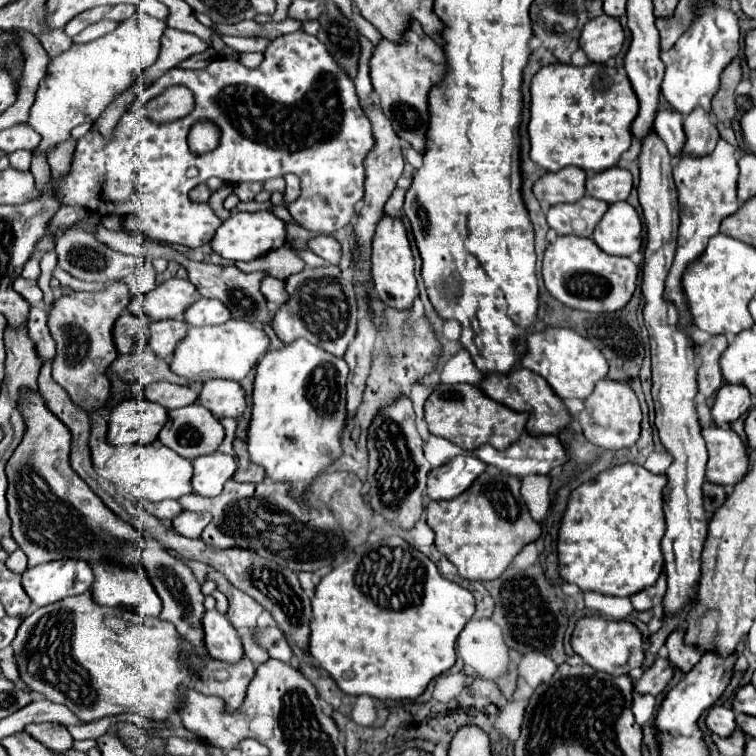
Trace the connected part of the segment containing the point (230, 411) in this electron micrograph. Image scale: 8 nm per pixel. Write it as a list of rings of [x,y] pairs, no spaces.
[[[209,380],[201,388],[201,404],[217,418],[239,418],[247,406],[245,390],[239,382]]]

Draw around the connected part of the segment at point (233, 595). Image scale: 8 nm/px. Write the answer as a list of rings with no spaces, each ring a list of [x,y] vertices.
[[[209,570],[205,574],[205,580],[213,580],[217,584],[217,588],[227,597],[229,601],[227,618],[237,630],[257,626],[257,618],[263,612],[263,608],[254,599],[239,588],[231,586],[231,582],[227,582],[227,578],[223,578],[223,574],[219,574],[217,570]]]

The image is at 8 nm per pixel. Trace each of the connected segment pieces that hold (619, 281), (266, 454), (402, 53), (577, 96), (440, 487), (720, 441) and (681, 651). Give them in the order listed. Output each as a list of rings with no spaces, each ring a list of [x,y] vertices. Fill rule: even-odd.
[[[559,236],[543,258],[545,288],[565,306],[587,312],[615,312],[623,308],[637,286],[639,268],[627,256],[611,256],[599,250],[591,238]]]
[[[305,338],[285,344],[281,350],[269,350],[257,364],[255,390],[253,390],[253,416],[249,424],[249,454],[251,460],[265,468],[267,476],[275,482],[287,482],[293,498],[303,498],[305,488],[315,476],[341,456],[339,434],[345,426],[345,380],[349,366],[343,358],[327,354],[323,348],[313,346]]]
[[[411,22],[403,44],[381,40],[371,58],[371,80],[379,94],[381,110],[391,120],[391,126],[399,138],[409,142],[419,154],[425,152],[425,134],[429,128],[429,90],[443,82],[447,72],[447,60],[443,50],[423,32],[419,22]]]
[[[551,64],[551,66],[545,66],[541,68],[535,76],[533,76],[533,82],[531,82],[531,120],[529,120],[529,140],[531,140],[531,158],[543,166],[545,170],[549,172],[557,172],[565,166],[577,166],[577,168],[583,168],[585,172],[599,172],[599,170],[607,170],[611,166],[615,166],[621,158],[621,154],[631,146],[633,142],[633,134],[631,134],[631,122],[635,120],[637,116],[637,96],[631,88],[631,82],[625,74],[619,74],[615,68],[607,68],[603,64],[587,64],[587,66],[573,66],[573,64]]]
[[[461,454],[429,472],[427,496],[431,500],[451,500],[465,492],[473,480],[485,472],[487,464],[471,454]]]
[[[709,426],[701,432],[707,452],[707,480],[719,486],[737,484],[749,470],[749,456],[747,446],[731,428]]]
[[[677,628],[675,632],[671,632],[671,636],[667,638],[667,650],[669,650],[669,660],[681,668],[683,672],[689,672],[697,662],[699,658],[703,656],[703,650],[699,650],[699,646],[687,646],[685,640],[685,630],[683,628]]]

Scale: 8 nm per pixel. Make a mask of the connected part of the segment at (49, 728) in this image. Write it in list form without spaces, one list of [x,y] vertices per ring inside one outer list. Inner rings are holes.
[[[41,722],[41,724],[27,724],[25,732],[29,732],[35,740],[45,744],[49,750],[63,752],[73,746],[73,738],[65,726],[53,724],[53,722]]]

